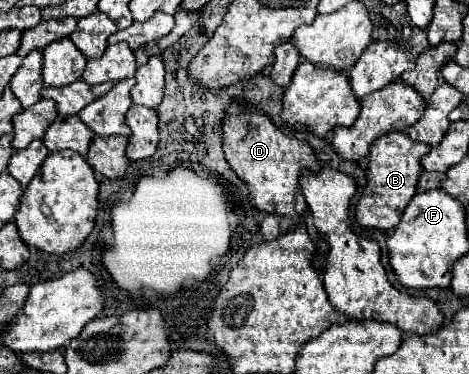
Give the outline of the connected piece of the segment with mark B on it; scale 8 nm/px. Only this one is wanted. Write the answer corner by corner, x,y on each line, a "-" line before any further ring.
388,132
380,136
372,148
370,148
370,164
368,164
368,186
356,204
356,220
364,228
380,228
380,230
392,230
398,226
400,216
406,208
406,204
416,194
416,184
422,174
420,158
430,152
430,146
422,142
414,142
404,132

